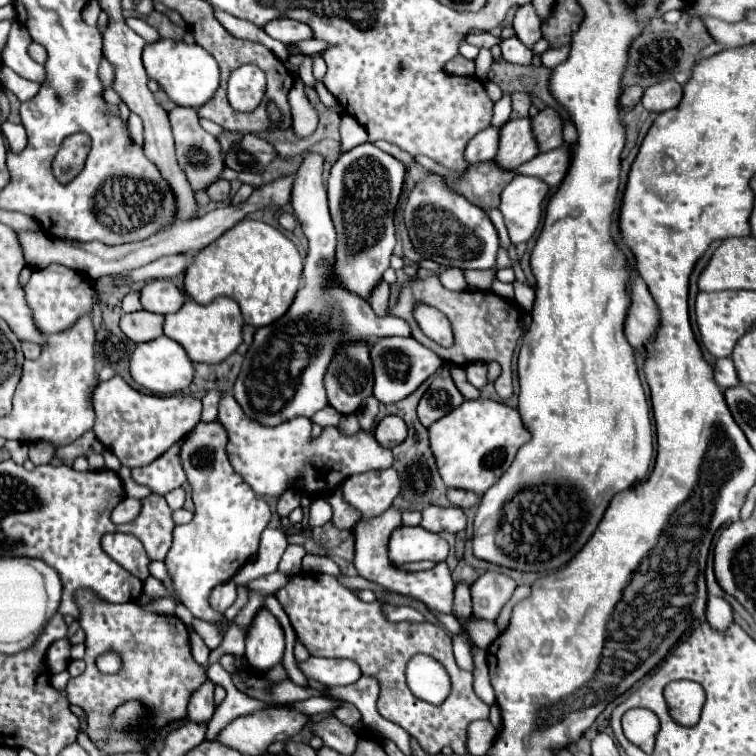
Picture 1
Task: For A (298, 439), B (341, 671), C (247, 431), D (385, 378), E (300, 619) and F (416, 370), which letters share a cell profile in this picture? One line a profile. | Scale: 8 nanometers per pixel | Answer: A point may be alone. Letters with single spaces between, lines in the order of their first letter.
A C
B
D F
E

